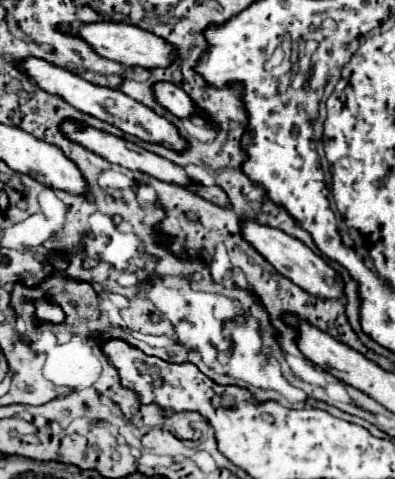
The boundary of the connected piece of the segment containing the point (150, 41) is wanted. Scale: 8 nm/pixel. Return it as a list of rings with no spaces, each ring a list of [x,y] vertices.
[[[95,22],[95,24],[81,24],[79,28],[67,26],[65,30],[85,38],[99,56],[105,56],[123,66],[141,66],[141,68],[151,70],[151,68],[167,68],[177,60],[177,48],[173,44],[169,44],[165,38],[161,38],[149,30],[143,30],[143,28],[137,28],[131,24]]]

